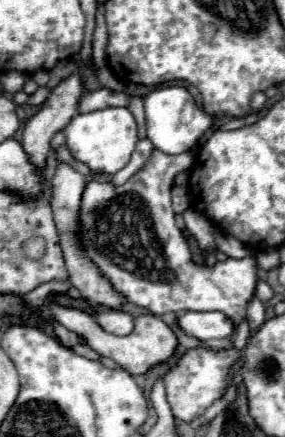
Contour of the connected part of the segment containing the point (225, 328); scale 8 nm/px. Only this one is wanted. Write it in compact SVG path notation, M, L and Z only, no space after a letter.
M184 312L178 316L178 328L202 342L228 338L234 332L234 324L222 312Z

